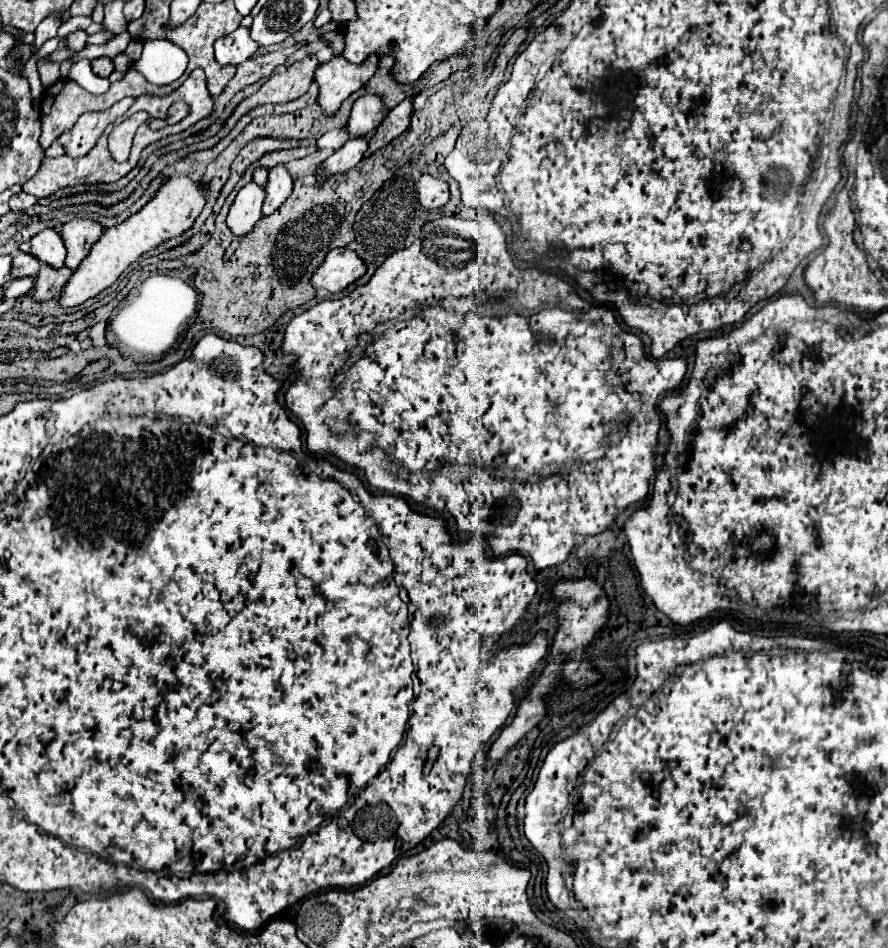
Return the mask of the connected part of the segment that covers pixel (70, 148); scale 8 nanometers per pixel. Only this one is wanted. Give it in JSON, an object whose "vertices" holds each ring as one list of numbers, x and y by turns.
{"vertices":[[124,98,124,100,116,102,112,108,104,110,104,112,86,112,86,114,82,114,80,120,70,130,72,138,66,146,66,154,72,156,72,158,84,156,90,148,94,148,94,144,102,136,104,128,110,122,114,122,116,118,120,118,132,104,134,104,132,98]]}

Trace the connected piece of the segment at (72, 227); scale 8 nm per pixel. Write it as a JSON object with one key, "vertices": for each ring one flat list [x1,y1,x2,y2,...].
{"vertices":[[72,220,60,226,60,236,66,246,66,268,74,270,90,252,92,244,102,236,102,226,94,220]]}

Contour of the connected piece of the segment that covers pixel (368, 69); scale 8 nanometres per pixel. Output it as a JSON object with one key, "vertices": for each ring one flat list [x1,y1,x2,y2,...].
{"vertices":[[342,56,332,58,314,72,314,82,318,84,318,98,324,116,334,116,340,104,360,90,378,70,378,56,368,56,362,64,350,64]]}

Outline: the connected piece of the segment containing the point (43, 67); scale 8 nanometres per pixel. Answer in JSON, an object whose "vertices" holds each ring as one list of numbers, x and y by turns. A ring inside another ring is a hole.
{"vertices":[[38,58,36,60,36,66,38,66,38,74,40,74,40,80,42,80,42,86,44,88,50,88,60,76,58,72,58,62,52,62,48,58]]}

